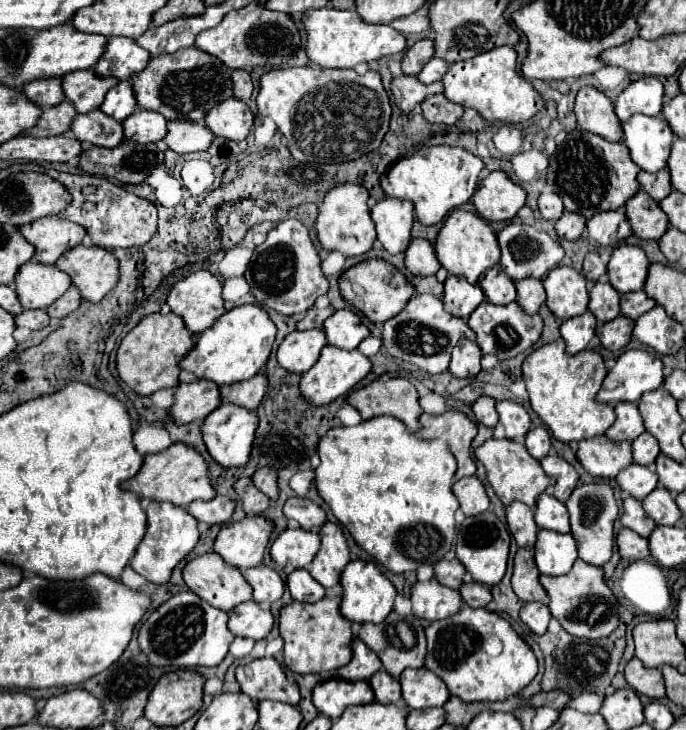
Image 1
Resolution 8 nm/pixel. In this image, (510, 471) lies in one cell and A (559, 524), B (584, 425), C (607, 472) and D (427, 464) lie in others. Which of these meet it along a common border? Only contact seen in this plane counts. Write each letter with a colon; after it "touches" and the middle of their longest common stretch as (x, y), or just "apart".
A: touches (538, 497)
B: apart
C: apart
D: apart

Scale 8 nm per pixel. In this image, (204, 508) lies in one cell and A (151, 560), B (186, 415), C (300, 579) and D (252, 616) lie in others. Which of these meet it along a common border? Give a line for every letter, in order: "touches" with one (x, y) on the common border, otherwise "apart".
A: touches (193, 517)
B: apart
C: apart
D: apart

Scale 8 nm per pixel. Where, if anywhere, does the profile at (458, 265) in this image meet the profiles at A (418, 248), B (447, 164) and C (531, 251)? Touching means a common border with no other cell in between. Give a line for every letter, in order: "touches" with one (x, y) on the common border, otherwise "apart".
A: touches (436, 256)
B: touches (449, 212)
C: touches (498, 248)

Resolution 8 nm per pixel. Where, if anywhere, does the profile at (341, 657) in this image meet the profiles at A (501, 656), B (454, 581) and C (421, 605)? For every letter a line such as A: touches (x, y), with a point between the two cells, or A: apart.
A: apart
B: apart
C: apart

